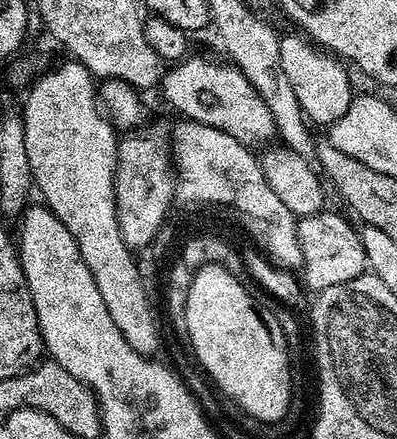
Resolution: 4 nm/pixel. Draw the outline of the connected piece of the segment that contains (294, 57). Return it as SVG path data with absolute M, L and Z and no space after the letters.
M300 34L297 35L280 36L279 65L283 65L283 73L287 73L287 81L291 81L295 97L299 97L299 105L304 109L309 123L334 123L339 117L343 117L343 113L347 113L355 94L353 83L345 72L346 64L328 50L314 45Z

